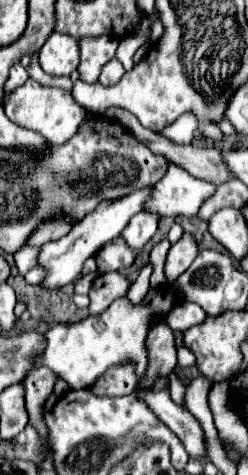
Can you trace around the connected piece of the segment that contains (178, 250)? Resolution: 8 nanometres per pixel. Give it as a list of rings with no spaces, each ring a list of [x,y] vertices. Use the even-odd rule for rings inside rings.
[[[184,233],[180,237],[178,243],[174,243],[168,251],[168,259],[166,259],[166,279],[168,283],[172,283],[178,275],[182,275],[190,263],[194,261],[194,257],[198,255],[198,245],[194,235]]]

